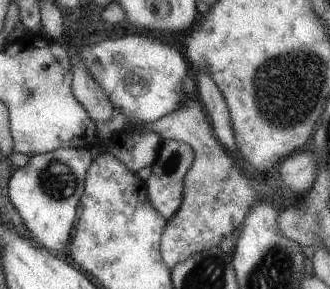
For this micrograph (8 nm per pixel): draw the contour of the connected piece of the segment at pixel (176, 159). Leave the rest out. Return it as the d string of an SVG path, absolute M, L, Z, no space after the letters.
M162 139L160 153L151 165L146 179L149 203L165 220L173 217L184 197L184 177L193 165L195 152L189 144Z

